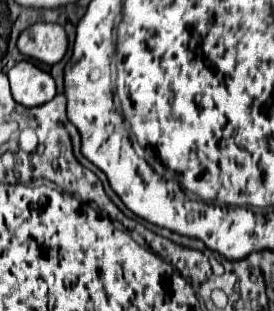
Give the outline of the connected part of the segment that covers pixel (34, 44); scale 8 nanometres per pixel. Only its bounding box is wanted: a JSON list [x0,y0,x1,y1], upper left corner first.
[17,21,67,65]

